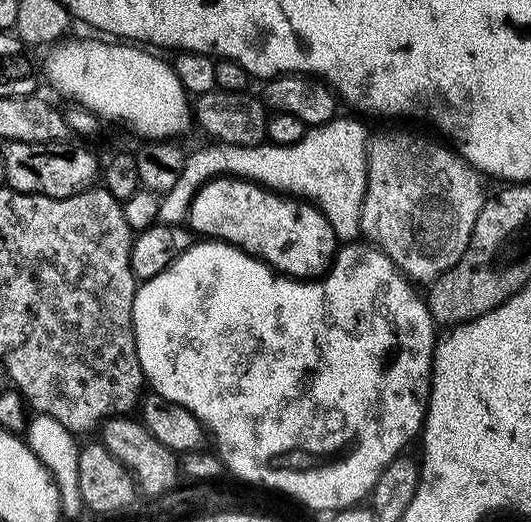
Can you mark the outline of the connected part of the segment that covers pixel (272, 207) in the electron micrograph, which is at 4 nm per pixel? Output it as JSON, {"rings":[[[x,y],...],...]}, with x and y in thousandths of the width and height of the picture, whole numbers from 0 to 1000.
{"rings":[[[420,339],[386,351],[358,389],[350,427],[367,452],[433,466],[550,534],[595,534],[612,527],[640,471],[640,462],[629,452],[629,441],[618,431],[610,408],[603,408],[589,389],[552,374],[507,366],[503,358],[476,351],[471,343]]]}

